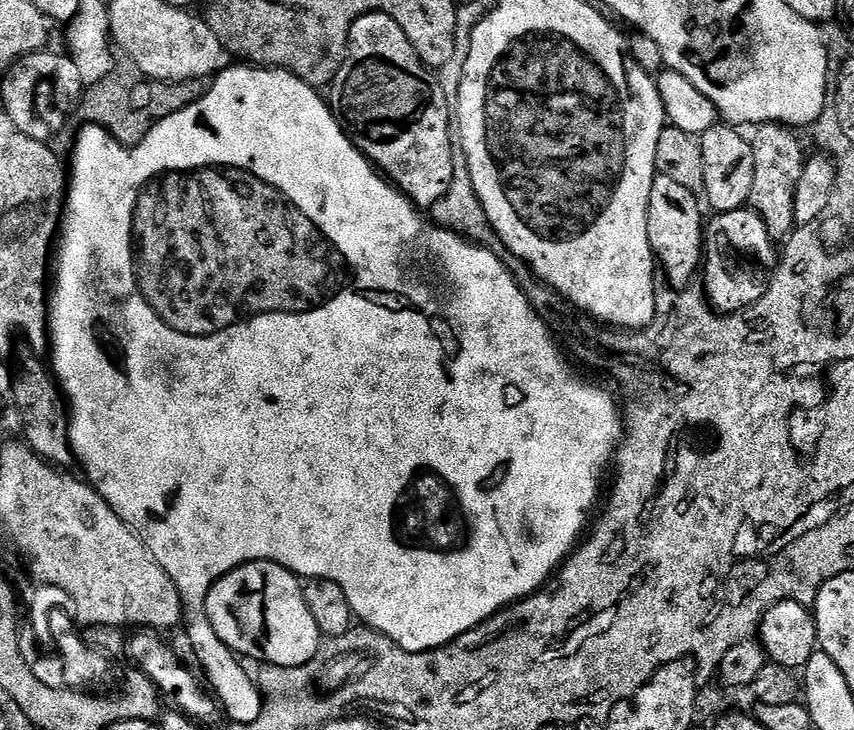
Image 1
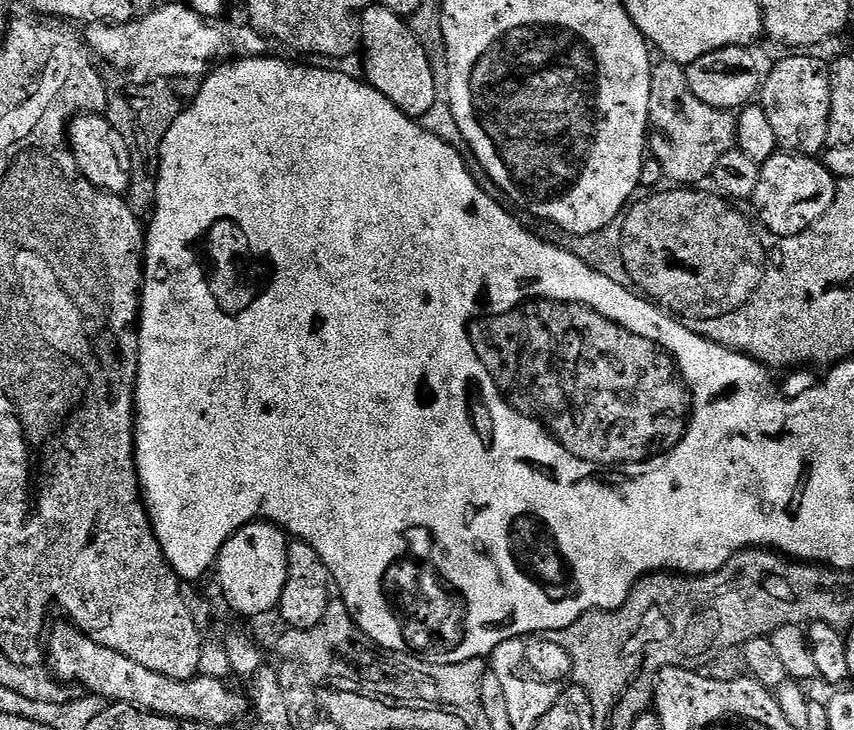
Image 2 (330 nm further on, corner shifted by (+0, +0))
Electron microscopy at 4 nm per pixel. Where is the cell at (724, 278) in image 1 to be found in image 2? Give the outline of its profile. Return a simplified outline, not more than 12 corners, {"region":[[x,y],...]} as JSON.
{"region":[[780,150],[760,165],[759,223],[802,234],[830,210],[823,159]]}

